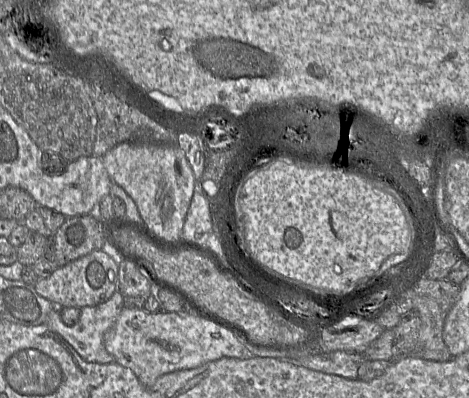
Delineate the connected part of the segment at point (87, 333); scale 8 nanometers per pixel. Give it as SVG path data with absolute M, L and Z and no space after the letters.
M116 291L109 300L96 306L87 306L80 309L78 322L73 326L64 324L60 317L59 308L54 307L48 314L45 324L59 334L70 344L79 356L86 362L108 364L115 362L114 357L104 347L104 335L117 320L124 308L123 295Z

